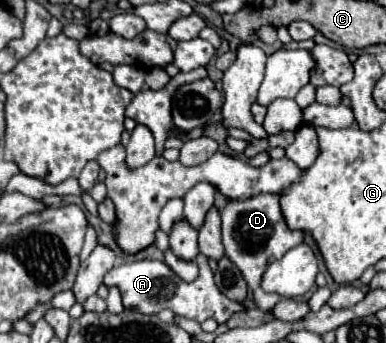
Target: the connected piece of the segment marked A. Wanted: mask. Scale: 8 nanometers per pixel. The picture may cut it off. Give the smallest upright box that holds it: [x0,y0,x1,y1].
[103,254,245,324]

